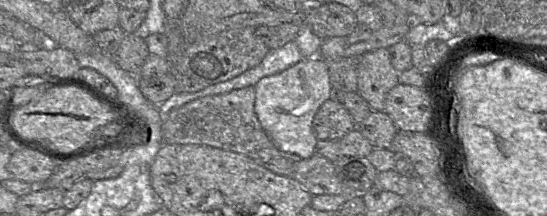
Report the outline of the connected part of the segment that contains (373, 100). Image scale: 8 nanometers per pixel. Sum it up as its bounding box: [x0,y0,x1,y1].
[357,48,399,111]

